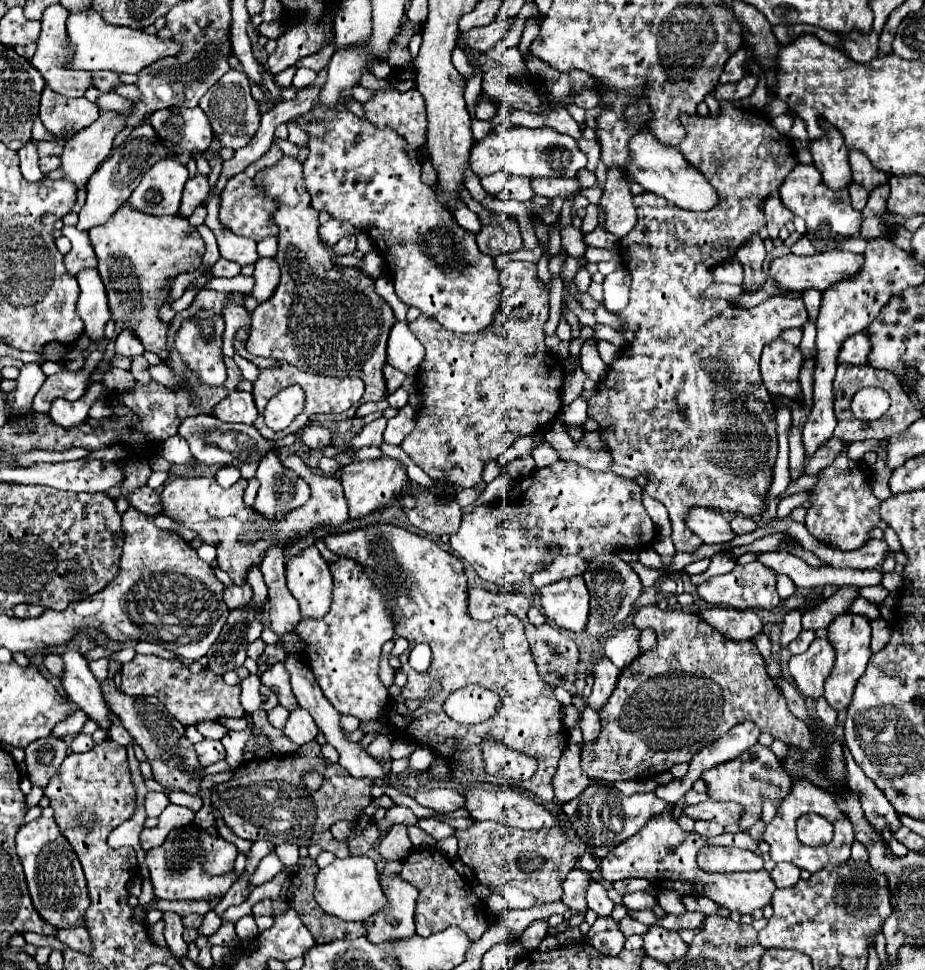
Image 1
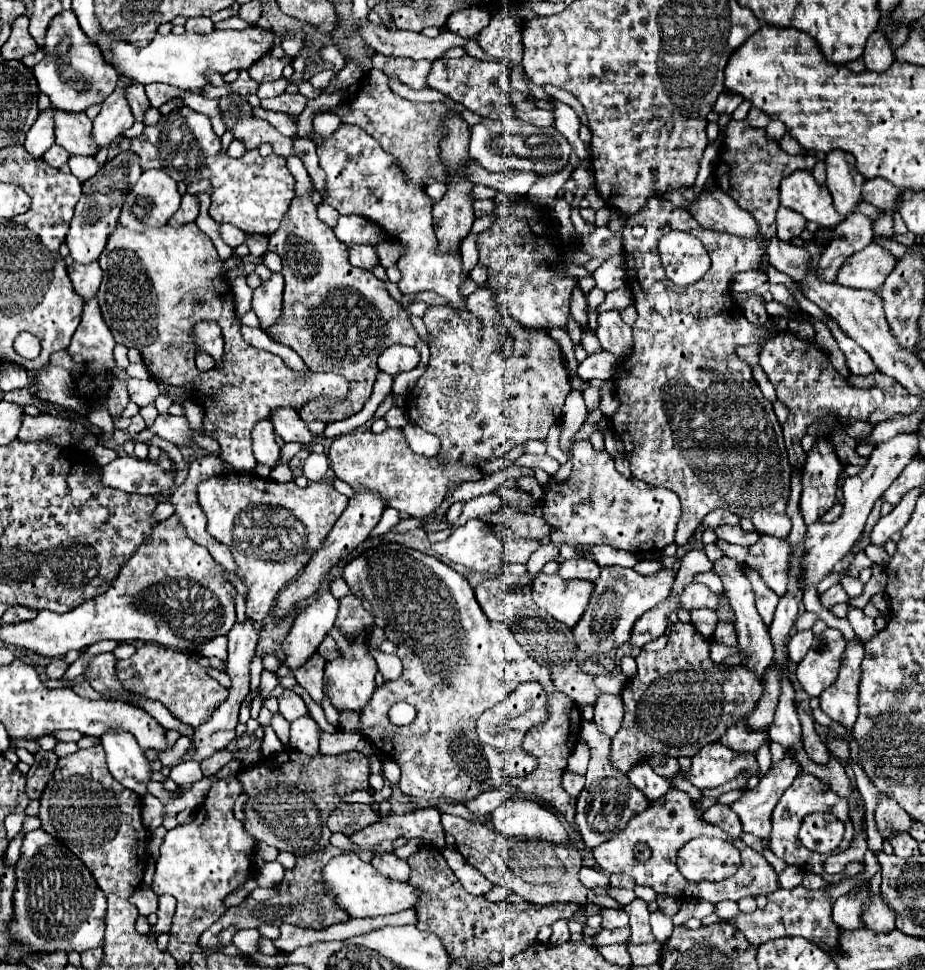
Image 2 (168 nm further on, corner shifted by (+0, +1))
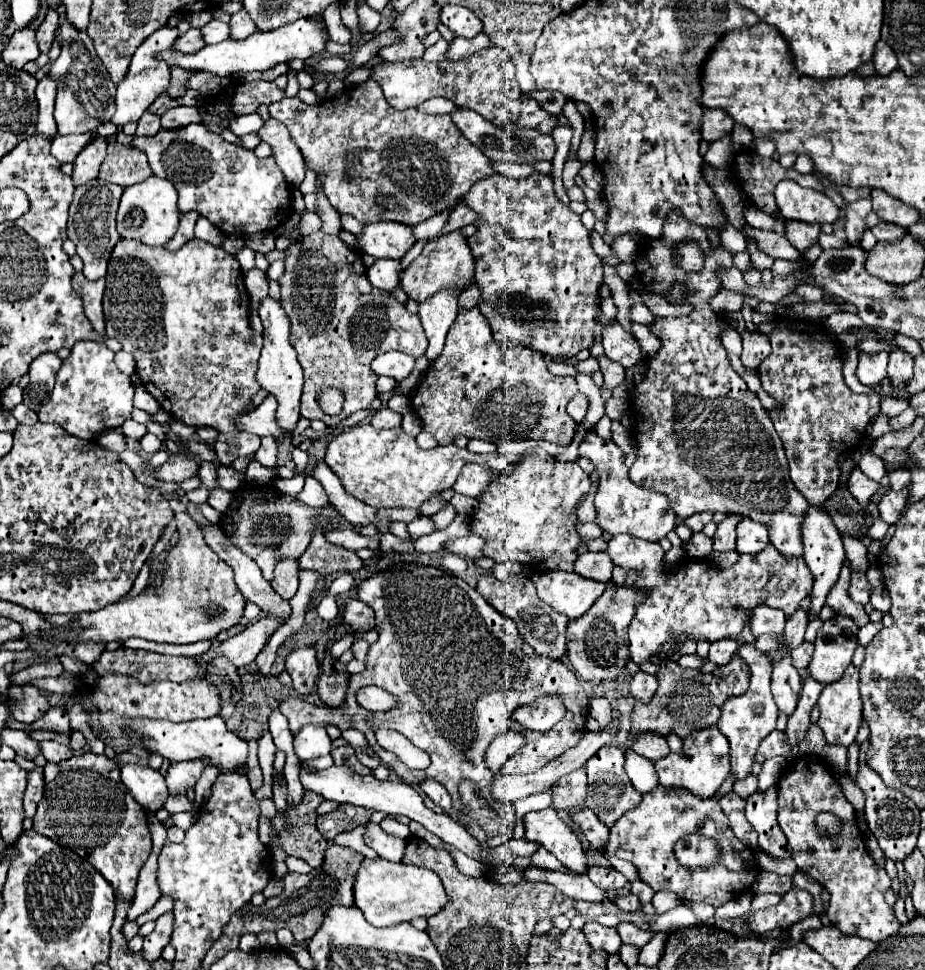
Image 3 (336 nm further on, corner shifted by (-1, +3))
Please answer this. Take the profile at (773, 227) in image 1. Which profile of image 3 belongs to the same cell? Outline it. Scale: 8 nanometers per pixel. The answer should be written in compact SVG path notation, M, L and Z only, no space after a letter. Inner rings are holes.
M787 220L787 226L785 226L785 238L795 248L799 248L801 252L817 242L819 232L821 232L819 226L815 226L815 224L799 224L797 220Z

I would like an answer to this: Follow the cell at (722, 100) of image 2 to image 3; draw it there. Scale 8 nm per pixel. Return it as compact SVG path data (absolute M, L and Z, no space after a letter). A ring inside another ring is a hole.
M705 108L703 122L701 122L703 140L707 140L707 142L719 140L725 132L729 132L733 128L733 124L735 122L731 120L731 116L727 116L725 110L721 110L721 108Z

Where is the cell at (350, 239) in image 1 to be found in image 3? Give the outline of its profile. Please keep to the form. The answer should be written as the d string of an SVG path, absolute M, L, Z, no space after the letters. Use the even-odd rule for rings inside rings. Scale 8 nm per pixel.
M379 258L367 268L367 278L377 288L383 288L385 292L391 292L399 284L399 260L385 260Z

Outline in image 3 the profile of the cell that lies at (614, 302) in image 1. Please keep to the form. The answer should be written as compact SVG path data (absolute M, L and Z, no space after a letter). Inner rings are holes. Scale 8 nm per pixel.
M617 320L605 324L601 342L603 342L605 354L611 360L623 364L623 368L631 368L641 360L641 346L637 338L631 332L623 330L623 326Z

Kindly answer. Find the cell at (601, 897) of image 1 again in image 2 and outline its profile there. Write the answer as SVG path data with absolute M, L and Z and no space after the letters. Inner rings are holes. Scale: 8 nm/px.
M612 908L602 912L602 928L622 928L622 926L628 926L628 918L624 912Z

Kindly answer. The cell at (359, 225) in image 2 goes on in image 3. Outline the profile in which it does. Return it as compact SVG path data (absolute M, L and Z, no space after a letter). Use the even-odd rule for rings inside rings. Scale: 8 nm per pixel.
M367 222L361 234L357 234L359 248L373 258L395 258L399 260L411 246L411 226L401 222Z

